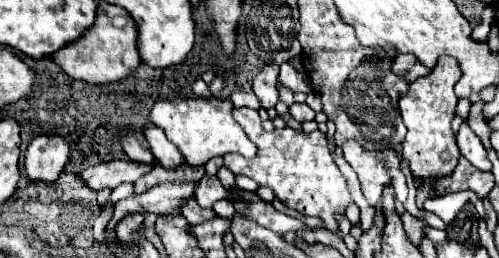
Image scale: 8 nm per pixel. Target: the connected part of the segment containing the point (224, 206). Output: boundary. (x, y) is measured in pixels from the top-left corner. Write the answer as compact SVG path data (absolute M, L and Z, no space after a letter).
M226 198L218 200L218 202L212 206L212 210L214 210L218 216L228 218L228 220L234 216L234 206L232 206L232 204L230 204L230 200L226 200Z

